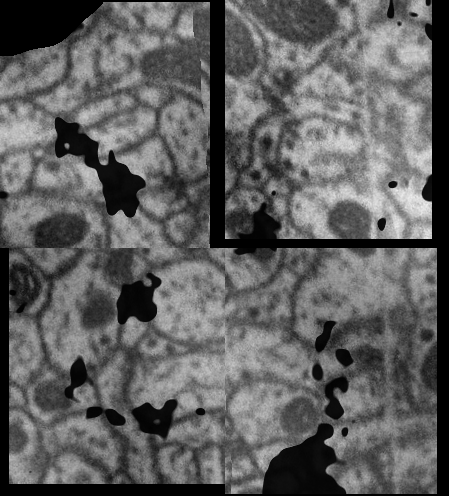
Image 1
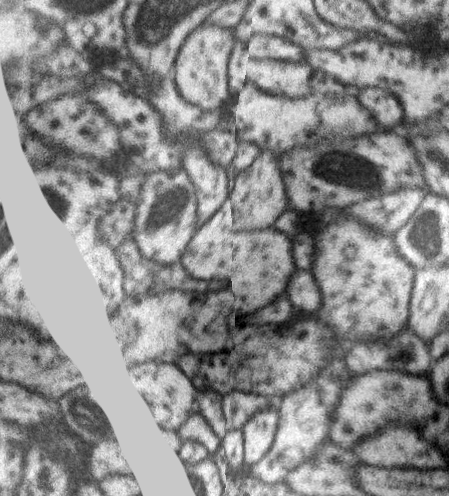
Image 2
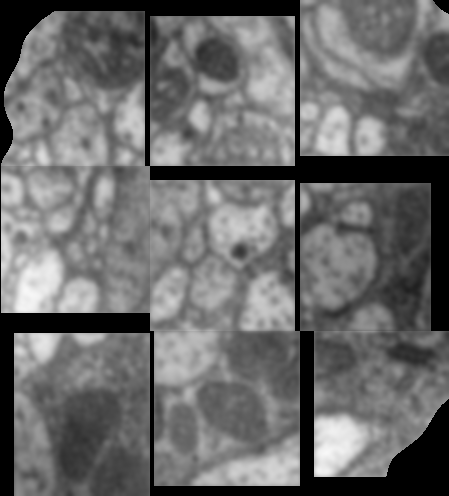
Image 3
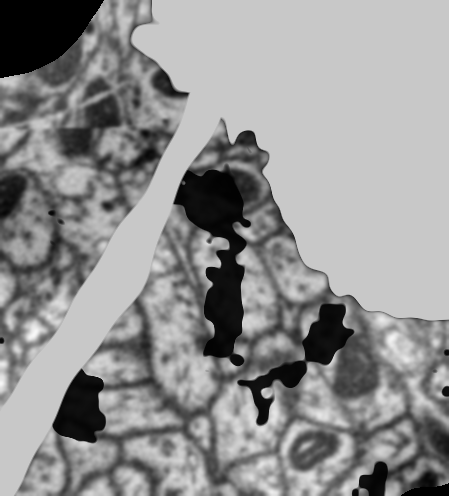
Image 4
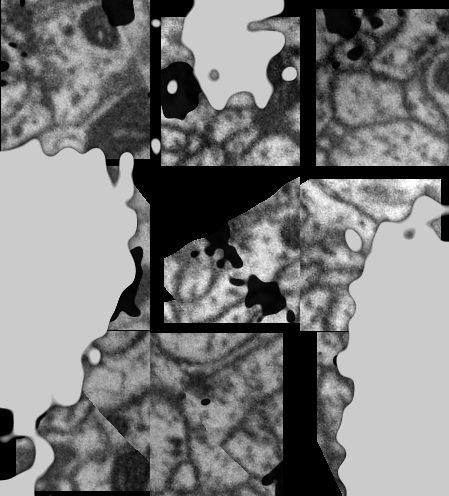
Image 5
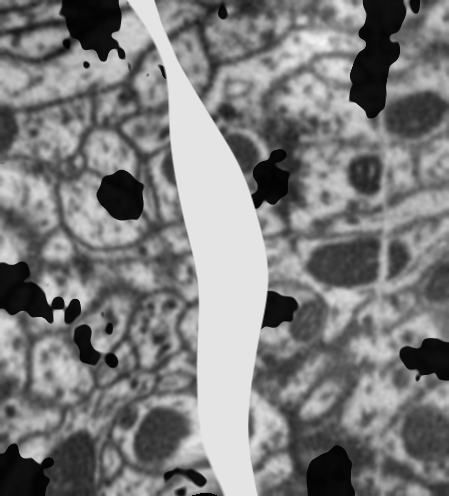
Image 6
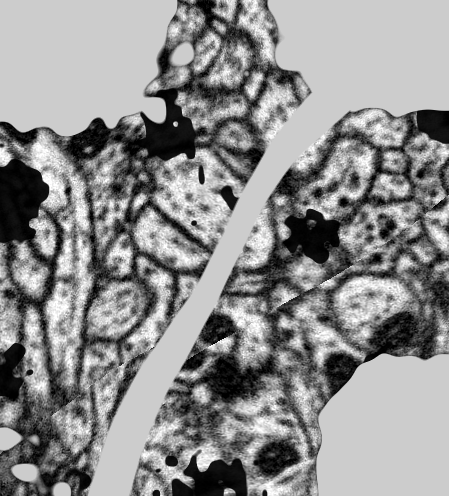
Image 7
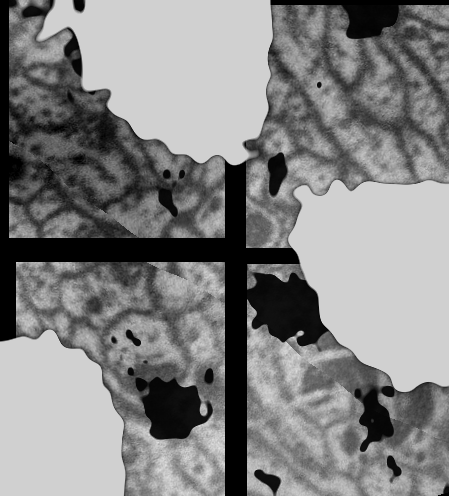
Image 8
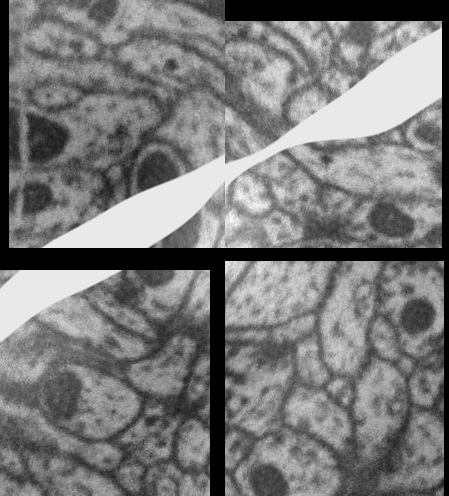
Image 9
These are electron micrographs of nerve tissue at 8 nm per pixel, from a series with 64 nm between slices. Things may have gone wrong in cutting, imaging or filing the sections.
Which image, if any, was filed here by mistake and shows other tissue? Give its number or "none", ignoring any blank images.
3

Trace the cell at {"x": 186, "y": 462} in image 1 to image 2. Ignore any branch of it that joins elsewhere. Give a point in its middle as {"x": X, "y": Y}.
{"x": 257, "y": 435}

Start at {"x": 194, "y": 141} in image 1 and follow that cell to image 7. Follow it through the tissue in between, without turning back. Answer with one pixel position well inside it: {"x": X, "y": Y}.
{"x": 116, "y": 309}

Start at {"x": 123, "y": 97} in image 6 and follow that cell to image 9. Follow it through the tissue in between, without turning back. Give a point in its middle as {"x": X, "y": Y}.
{"x": 247, "y": 191}

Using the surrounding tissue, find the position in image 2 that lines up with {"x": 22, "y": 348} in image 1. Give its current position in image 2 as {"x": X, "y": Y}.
{"x": 430, "y": 295}

